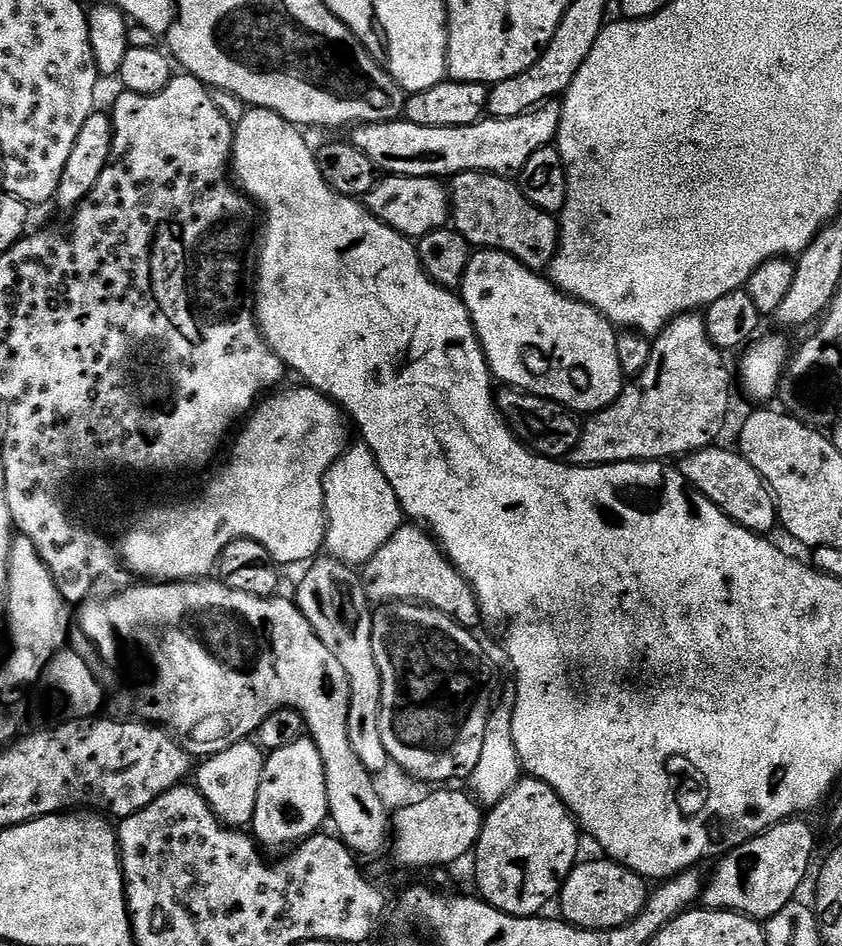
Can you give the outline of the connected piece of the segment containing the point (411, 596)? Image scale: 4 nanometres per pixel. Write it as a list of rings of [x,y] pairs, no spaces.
[[[405,523],[386,542],[386,546],[374,554],[374,558],[365,562],[362,583],[369,601],[415,602],[446,614],[464,628],[476,630],[482,624],[480,605],[468,581],[448,561],[432,533],[415,523]]]

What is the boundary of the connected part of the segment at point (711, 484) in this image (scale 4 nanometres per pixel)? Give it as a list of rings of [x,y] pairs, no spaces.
[[[713,446],[692,452],[679,461],[678,470],[686,477],[689,484],[701,492],[706,499],[714,502],[718,510],[722,510],[736,524],[757,534],[768,534],[778,524],[776,502],[772,499],[772,491],[764,483],[763,478],[746,462],[739,451]]]

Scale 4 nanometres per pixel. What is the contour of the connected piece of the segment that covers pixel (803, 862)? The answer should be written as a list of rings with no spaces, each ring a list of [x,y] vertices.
[[[807,819],[783,820],[781,824],[766,829],[759,836],[738,846],[733,852],[725,852],[719,857],[717,864],[720,865],[713,870],[712,877],[707,877],[704,886],[703,907],[708,910],[738,912],[741,916],[751,916],[757,922],[767,922],[774,914],[793,903],[797,899],[796,891],[803,886],[804,879],[808,876],[808,867],[812,864],[812,851],[816,848],[816,836],[804,820]]]

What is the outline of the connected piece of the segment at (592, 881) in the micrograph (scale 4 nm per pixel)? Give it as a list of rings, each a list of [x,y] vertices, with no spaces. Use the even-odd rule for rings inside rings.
[[[599,858],[589,864],[577,863],[560,885],[559,915],[567,923],[575,924],[577,928],[620,928],[628,924],[641,909],[650,895],[649,885],[645,877],[639,876],[614,860]]]

